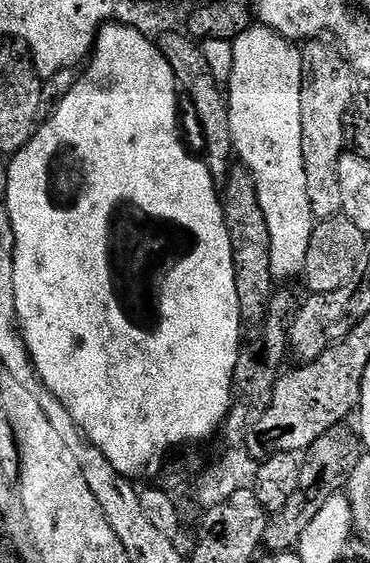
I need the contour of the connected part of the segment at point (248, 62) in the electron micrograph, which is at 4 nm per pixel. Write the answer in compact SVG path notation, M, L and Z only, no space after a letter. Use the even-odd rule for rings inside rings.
M252 24L232 42L234 66L226 85L228 125L231 130L233 151L252 173L257 196L270 232L270 268L276 282L288 280L303 273L306 251L316 225L306 190L305 158L302 154L301 49L278 35L272 28Z

